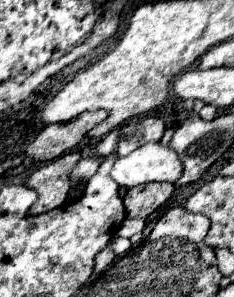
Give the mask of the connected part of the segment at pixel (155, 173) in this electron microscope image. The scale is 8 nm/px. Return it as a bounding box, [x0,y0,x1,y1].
[111,142,183,188]

